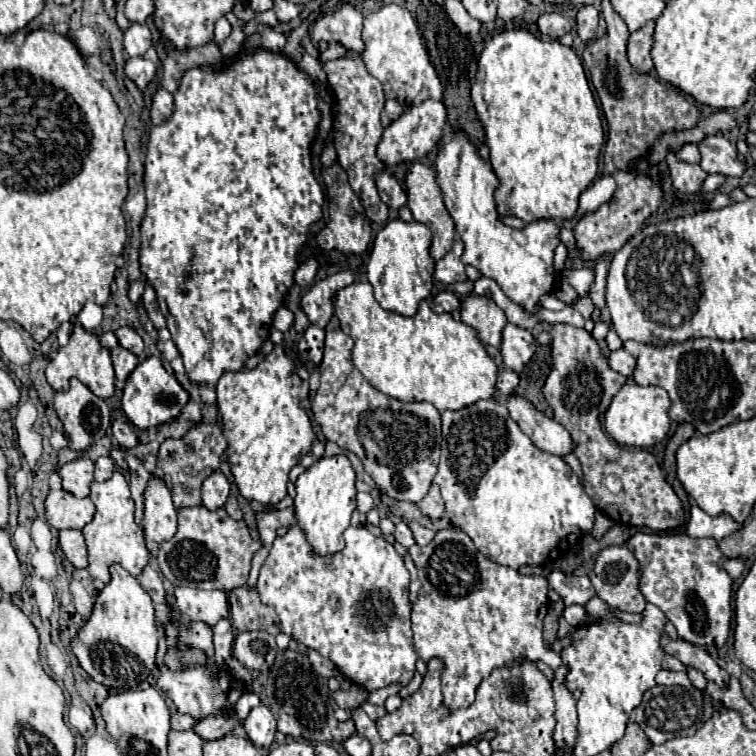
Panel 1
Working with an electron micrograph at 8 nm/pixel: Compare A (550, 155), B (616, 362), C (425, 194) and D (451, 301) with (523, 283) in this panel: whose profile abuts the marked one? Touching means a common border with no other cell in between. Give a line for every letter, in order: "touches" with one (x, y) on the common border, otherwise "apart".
A: touches (495, 189)
B: apart
C: touches (443, 200)
D: apart

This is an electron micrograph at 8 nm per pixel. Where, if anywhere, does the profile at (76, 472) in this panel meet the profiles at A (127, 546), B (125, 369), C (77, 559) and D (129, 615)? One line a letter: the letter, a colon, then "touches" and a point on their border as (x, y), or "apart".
A: touches (91, 487)
B: apart
C: apart
D: apart

